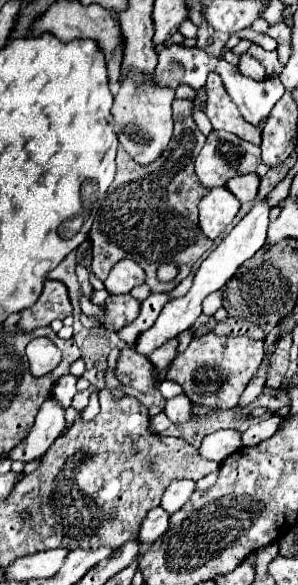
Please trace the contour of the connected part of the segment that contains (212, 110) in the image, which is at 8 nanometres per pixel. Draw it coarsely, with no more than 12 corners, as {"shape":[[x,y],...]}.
{"shape":[[221,76],[207,78],[213,130],[227,130],[261,146],[263,124],[251,126],[231,102]]}

